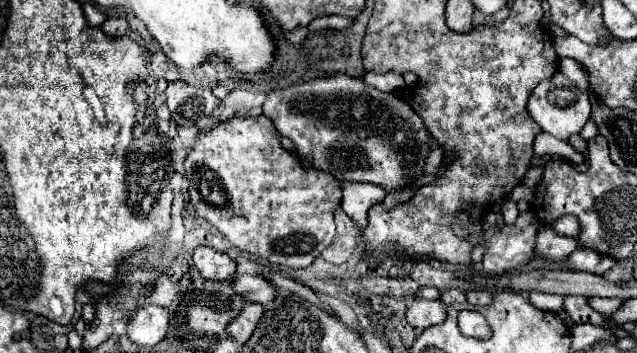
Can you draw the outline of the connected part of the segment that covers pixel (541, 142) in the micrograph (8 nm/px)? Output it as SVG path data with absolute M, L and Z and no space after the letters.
M544 131L536 135L534 153L536 153L538 157L542 157L542 155L559 155L567 157L568 160L574 163L584 162L582 154L576 151L571 145L569 149L567 141L559 140L552 135L548 135L548 133L544 133Z

